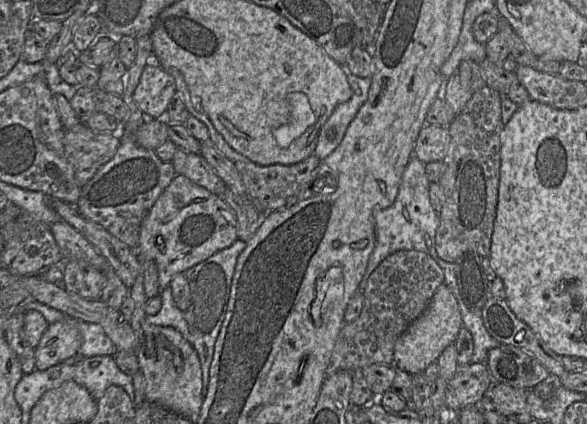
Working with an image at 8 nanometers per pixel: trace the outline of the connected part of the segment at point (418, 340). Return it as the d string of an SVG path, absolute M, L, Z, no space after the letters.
M445 283L436 290L424 311L399 337L394 364L413 375L423 375L425 368L435 362L441 352L453 344L461 328L461 310L453 293Z

